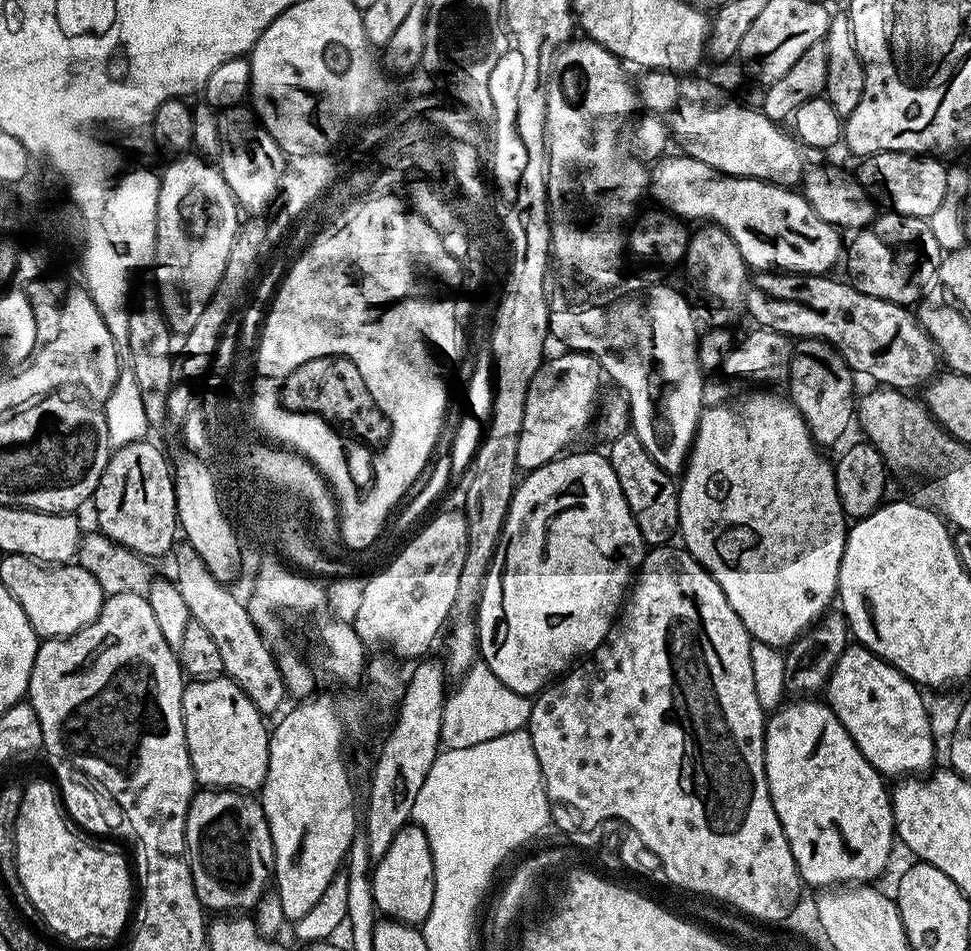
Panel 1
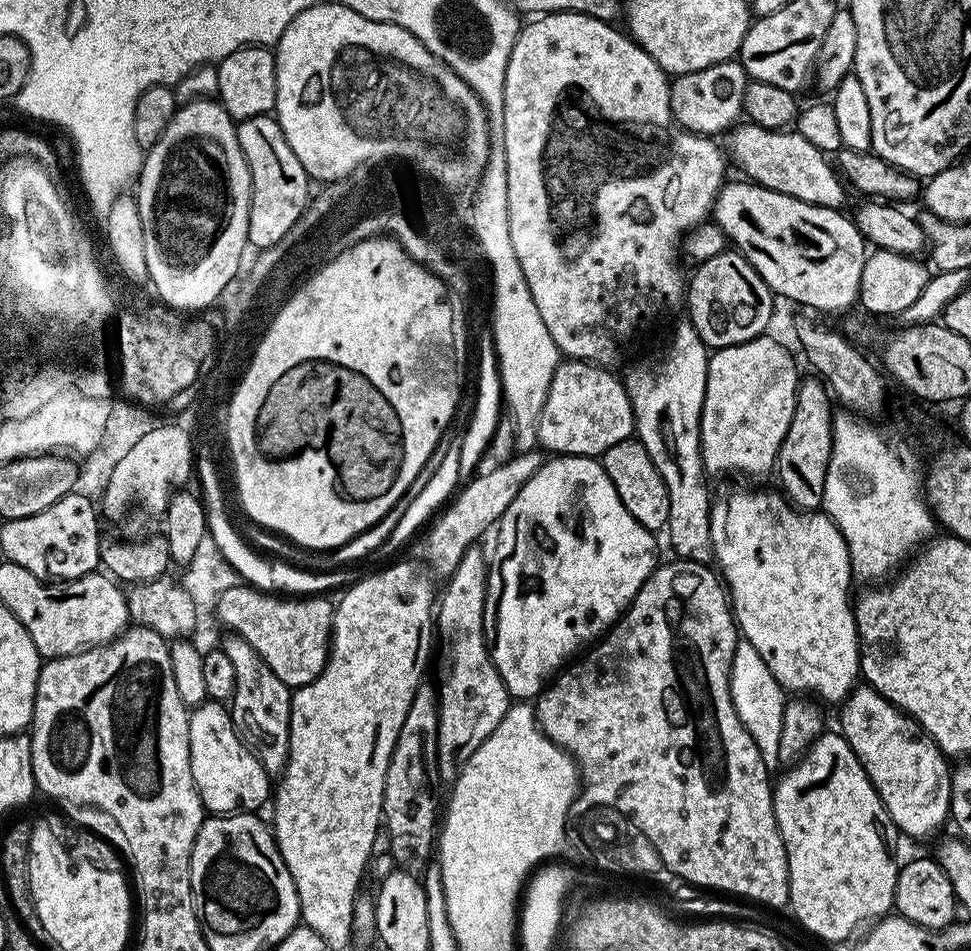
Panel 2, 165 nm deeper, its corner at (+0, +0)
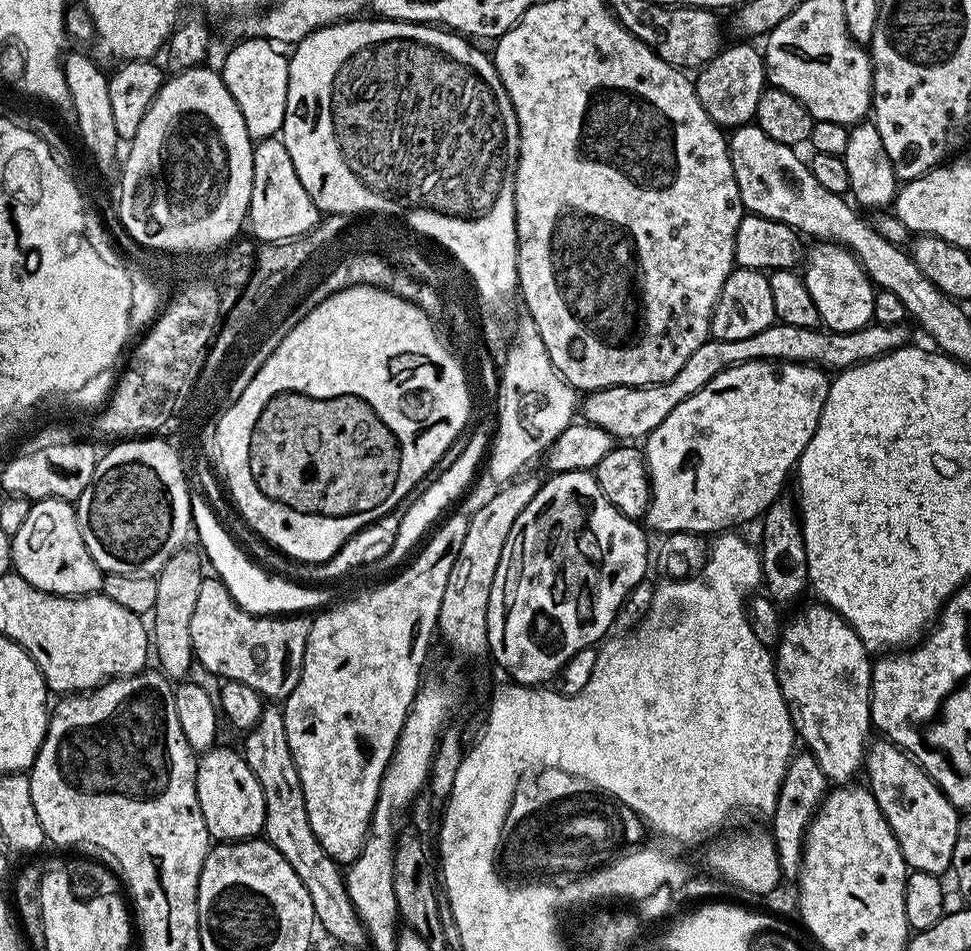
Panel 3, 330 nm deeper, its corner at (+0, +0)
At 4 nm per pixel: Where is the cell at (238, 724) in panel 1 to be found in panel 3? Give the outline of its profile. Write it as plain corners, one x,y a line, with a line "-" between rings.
213,746
199,757
196,765
196,793
198,794
198,806
202,810
202,818
208,827
209,837
220,842
233,840
250,840
259,837
264,830
264,795
262,786
250,770
250,766
244,761
243,755
232,748
220,748

